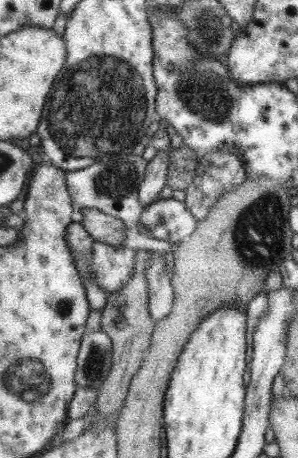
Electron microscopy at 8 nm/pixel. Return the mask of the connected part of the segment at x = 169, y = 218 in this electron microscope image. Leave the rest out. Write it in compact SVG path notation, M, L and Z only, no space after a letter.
M172 197L158 198L143 207L136 231L170 243L178 243L186 241L195 231L196 225L197 220L183 202Z

